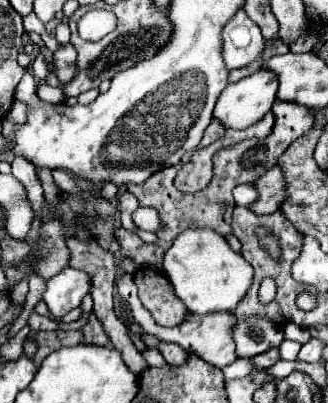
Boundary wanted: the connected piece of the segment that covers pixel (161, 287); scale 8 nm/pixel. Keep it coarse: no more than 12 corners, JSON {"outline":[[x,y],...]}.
{"outline":[[139,269],[141,303],[161,327],[183,323],[187,307],[167,277]]}

